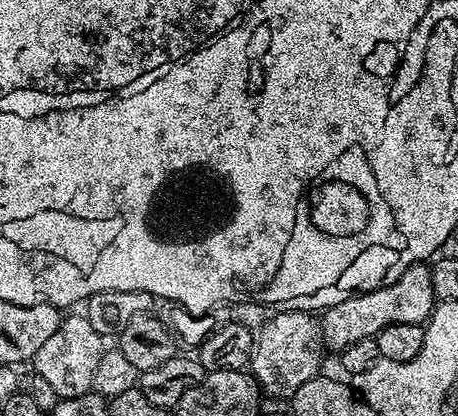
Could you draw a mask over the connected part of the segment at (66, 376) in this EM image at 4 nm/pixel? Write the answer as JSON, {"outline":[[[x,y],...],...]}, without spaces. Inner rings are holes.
{"outline":[[[65,315],[58,330],[50,334],[50,338],[39,348],[38,354],[34,354],[30,364],[31,367],[36,367],[33,368],[35,375],[41,376],[54,389],[57,398],[78,398],[78,394],[92,391],[94,370],[98,366],[98,358],[102,358],[105,350],[105,337],[100,336],[94,326],[90,326],[84,315]]]}

